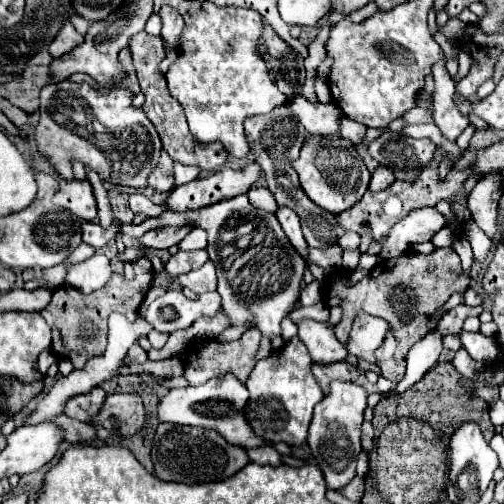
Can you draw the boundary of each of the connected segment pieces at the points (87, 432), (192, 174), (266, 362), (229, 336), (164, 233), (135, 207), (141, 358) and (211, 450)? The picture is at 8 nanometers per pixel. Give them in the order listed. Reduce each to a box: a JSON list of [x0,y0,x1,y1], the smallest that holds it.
[[54,415,96,445],[174,163,200,185],[246,337,324,445],[217,325,250,341],[140,225,194,249],[130,195,163,217],[126,345,148,365],[152,423,250,483]]

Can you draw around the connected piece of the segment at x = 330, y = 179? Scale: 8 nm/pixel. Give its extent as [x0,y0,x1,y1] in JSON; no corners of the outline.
[292,137,370,213]

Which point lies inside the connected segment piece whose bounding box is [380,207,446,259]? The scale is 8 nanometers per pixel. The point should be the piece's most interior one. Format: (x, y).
(419, 226)

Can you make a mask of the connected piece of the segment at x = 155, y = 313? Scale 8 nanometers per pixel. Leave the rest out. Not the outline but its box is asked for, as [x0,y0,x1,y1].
[146,291,220,333]

